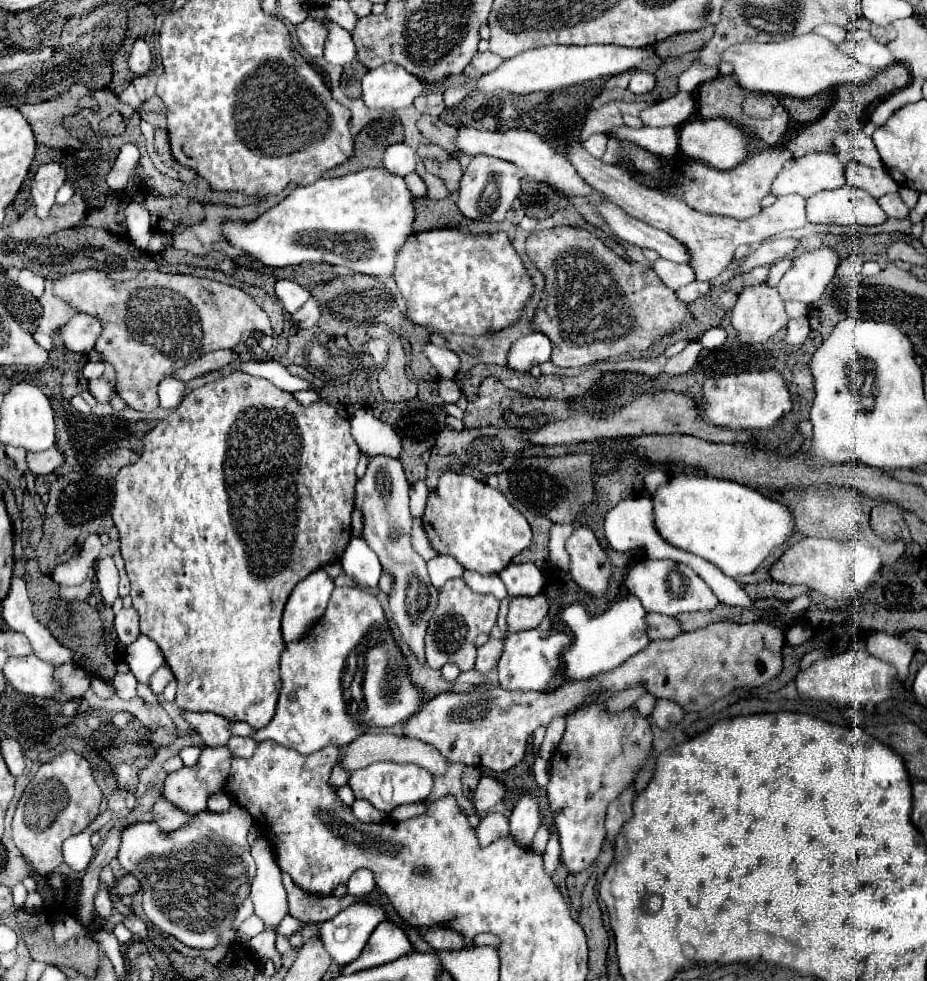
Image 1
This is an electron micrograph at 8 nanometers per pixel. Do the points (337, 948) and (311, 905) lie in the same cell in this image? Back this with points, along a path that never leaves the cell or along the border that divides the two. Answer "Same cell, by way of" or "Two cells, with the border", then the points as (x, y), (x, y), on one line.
Two cells, with the border (311, 923), (327, 922), (342, 910), (360, 902), (378, 905), (385, 911)

